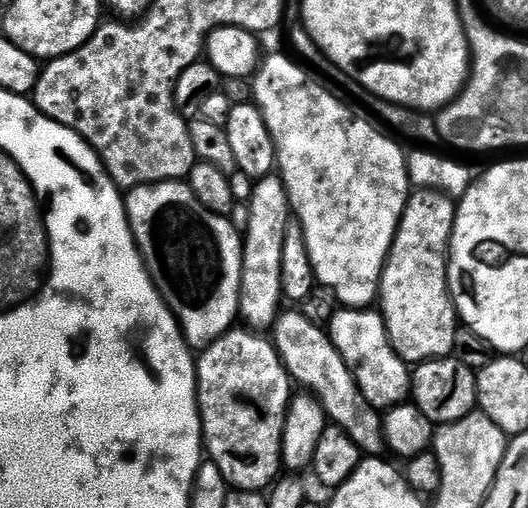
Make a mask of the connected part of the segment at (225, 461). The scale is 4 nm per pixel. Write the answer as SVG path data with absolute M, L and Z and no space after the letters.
M246 331L250 332L224 332L213 344L201 349L196 360L196 399L198 418L202 421L204 452L209 463L215 464L220 470L227 485L244 492L256 492L265 489L280 469L282 425L286 423L286 413L292 399L292 381L273 343L267 337L265 340L257 336L254 333L257 331Z

